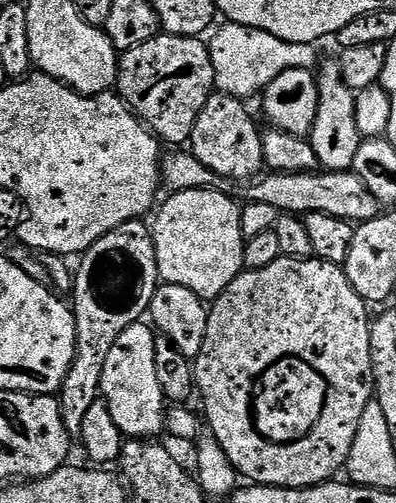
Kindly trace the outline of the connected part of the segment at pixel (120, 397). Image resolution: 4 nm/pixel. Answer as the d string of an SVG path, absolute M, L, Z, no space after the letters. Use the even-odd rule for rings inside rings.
M146 322L129 325L129 329L117 337L105 361L105 373L101 373L101 397L109 405L117 429L131 441L151 441L165 431L165 400L153 362L156 338L156 332Z

